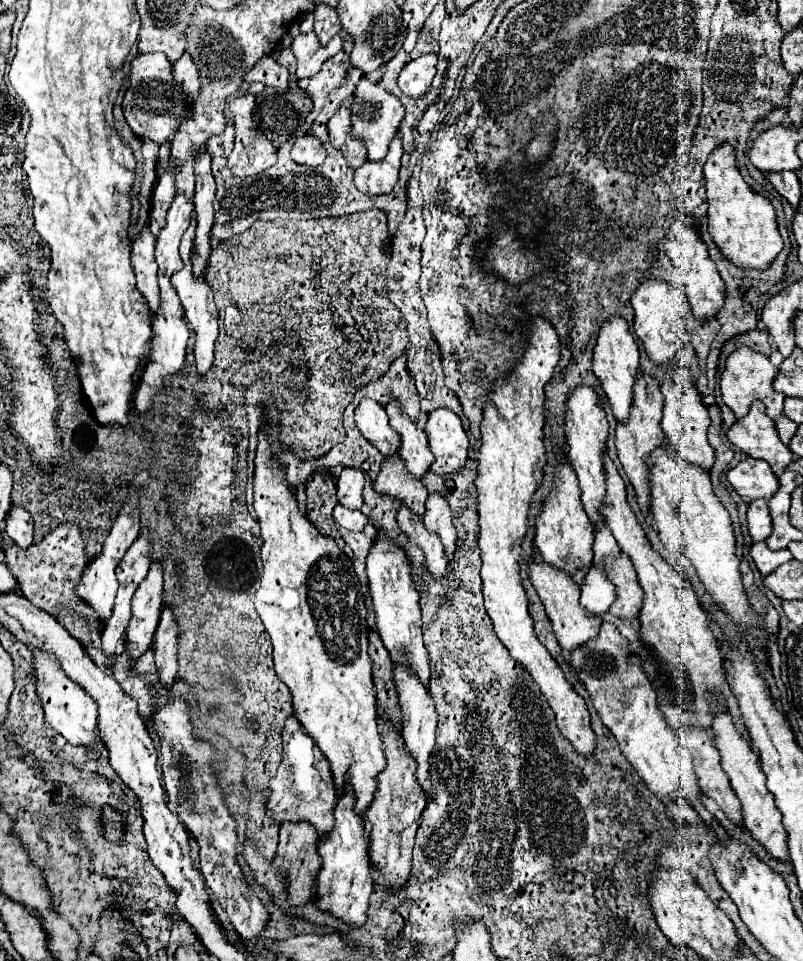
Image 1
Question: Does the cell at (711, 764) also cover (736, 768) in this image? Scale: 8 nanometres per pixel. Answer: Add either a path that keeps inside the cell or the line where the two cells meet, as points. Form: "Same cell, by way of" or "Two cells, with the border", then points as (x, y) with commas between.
Two cells, with the border (713, 737), (715, 748), (720, 750), (721, 753), (723, 768), (731, 779), (731, 786), (737, 798), (741, 801), (744, 823)

